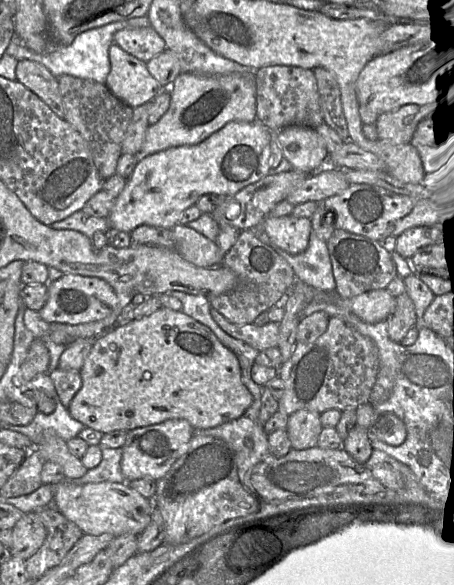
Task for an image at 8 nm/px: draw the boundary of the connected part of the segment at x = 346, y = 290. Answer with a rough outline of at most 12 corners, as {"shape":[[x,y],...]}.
{"shape":[[335,229],[335,292],[350,299],[397,277],[379,241]]}

